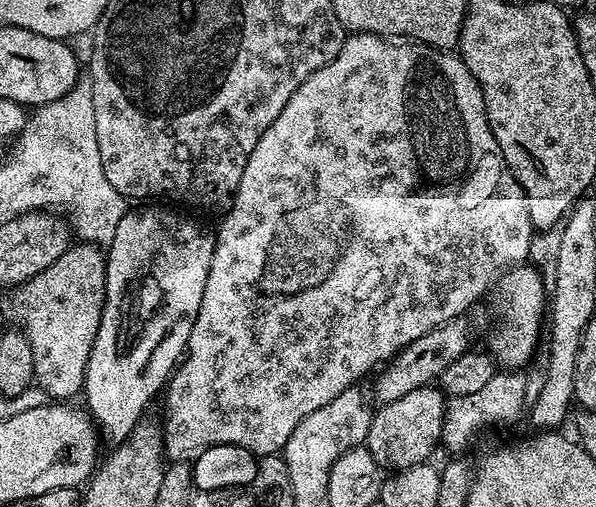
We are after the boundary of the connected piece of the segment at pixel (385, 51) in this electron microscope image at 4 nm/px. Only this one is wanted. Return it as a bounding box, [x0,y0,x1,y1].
[162,33,530,461]

